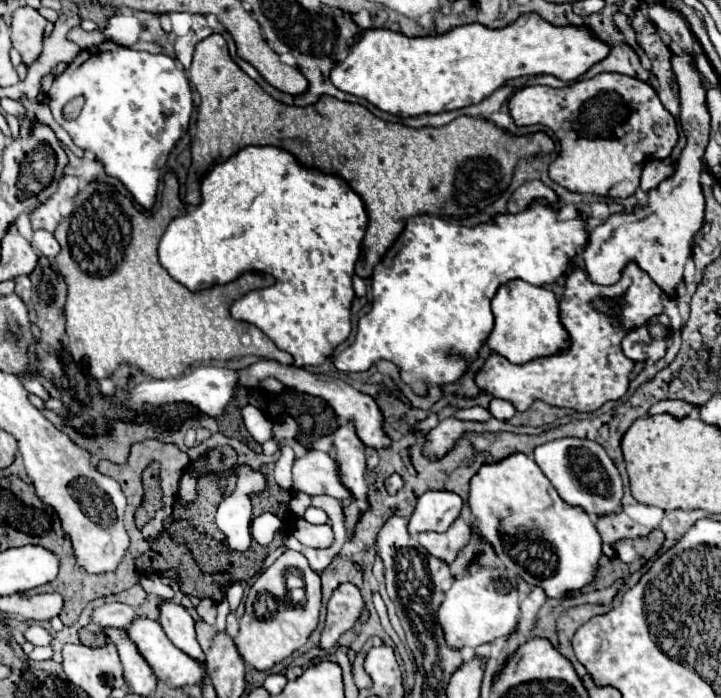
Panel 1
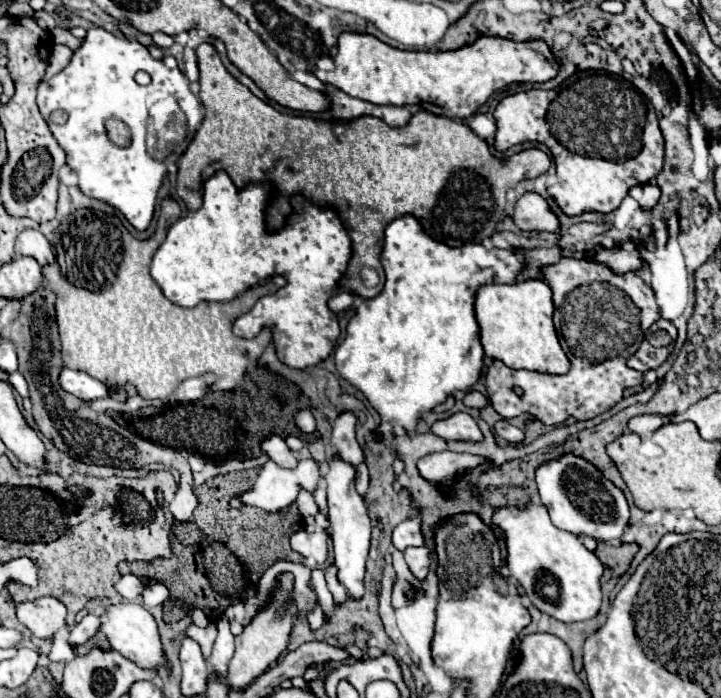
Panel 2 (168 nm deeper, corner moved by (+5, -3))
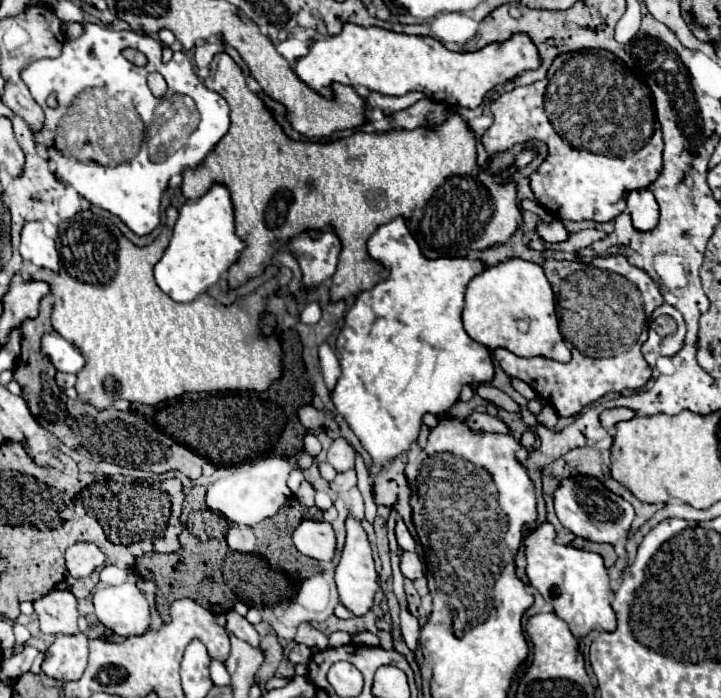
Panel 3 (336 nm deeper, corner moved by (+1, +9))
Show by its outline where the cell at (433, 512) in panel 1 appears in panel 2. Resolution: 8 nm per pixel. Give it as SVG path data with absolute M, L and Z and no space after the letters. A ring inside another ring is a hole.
M412 518L400 522L392 532L392 544L400 552L404 552L408 546L422 546L424 536L420 532L420 522Z

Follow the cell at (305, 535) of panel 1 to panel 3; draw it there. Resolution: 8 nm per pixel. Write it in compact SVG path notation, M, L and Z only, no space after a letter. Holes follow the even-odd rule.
M304 520L294 530L294 546L304 554L320 562L330 562L336 548L336 536L328 522Z

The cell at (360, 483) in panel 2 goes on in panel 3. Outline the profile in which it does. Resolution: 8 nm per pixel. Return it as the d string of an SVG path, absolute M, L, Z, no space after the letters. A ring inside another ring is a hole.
M350 468L350 472L340 472L336 474L334 482L330 482L330 486L336 490L336 492L348 492L350 488L356 486L356 470Z

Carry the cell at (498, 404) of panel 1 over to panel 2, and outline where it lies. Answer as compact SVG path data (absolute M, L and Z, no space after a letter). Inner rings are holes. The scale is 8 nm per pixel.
M506 420L496 422L496 424L494 424L494 432L500 434L500 436L502 436L506 442L510 442L510 444L520 444L520 442L524 440L524 432L522 432L520 428L508 424Z

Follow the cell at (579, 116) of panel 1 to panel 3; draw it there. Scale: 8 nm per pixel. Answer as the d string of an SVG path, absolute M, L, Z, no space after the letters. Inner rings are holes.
M580 50L566 54L566 62L554 72L550 80L544 78L528 86L518 86L502 94L490 106L494 114L494 124L482 136L482 144L488 152L500 152L530 138L548 144L548 158L532 174L530 186L536 200L558 218L578 222L614 220L618 214L626 210L626 196L632 190L648 188L650 182L654 182L662 170L664 140L662 130L656 122L652 98L644 84L632 74L628 74L626 68L618 64L618 60L620 58L606 50Z

